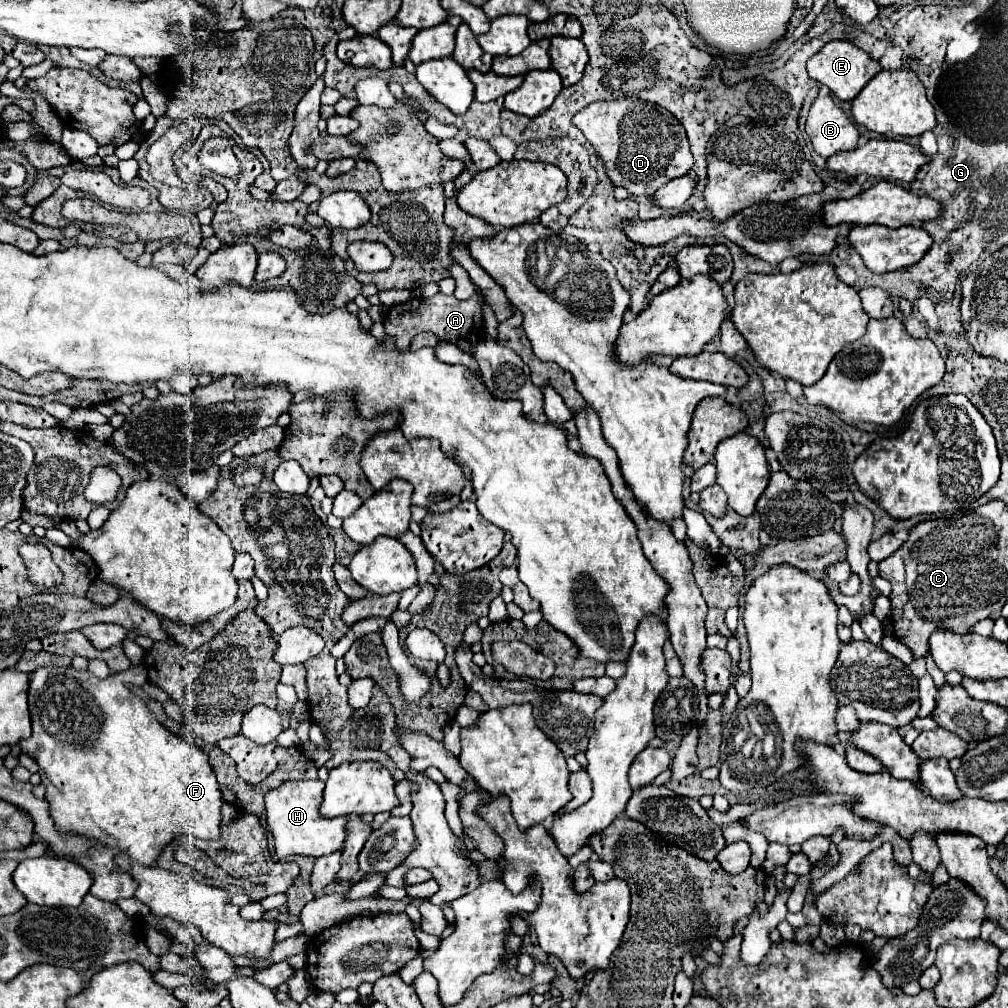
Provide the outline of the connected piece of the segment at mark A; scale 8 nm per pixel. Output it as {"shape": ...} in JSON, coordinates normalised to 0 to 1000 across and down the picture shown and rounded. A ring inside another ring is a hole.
{"shape":[[[437,290],[429,296],[409,296],[405,300],[393,302],[385,308],[385,312],[381,315],[381,325],[383,325],[383,331],[391,335],[391,341],[397,347],[403,347],[413,331],[429,329],[435,337],[448,339],[458,349],[468,351],[470,343],[482,333],[478,304],[476,304],[476,294],[474,292],[470,292],[464,298],[452,298],[450,294],[442,294],[442,292],[437,292]]]}

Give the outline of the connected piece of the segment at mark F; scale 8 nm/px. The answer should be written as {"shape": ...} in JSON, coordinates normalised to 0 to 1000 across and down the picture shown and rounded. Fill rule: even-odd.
{"shape":[[[142,660],[130,661],[125,667],[119,667],[115,671],[107,671],[103,675],[91,671],[89,667],[77,667],[71,661],[65,661],[65,663],[42,663],[42,665],[38,665],[36,669],[30,671],[30,687],[28,687],[30,712],[32,712],[32,730],[20,736],[22,746],[28,748],[30,752],[34,752],[38,756],[38,760],[40,760],[40,766],[45,768],[41,769],[42,777],[46,781],[45,793],[50,798],[50,808],[54,812],[56,821],[62,827],[73,827],[73,829],[81,827],[81,831],[87,831],[89,835],[93,835],[93,839],[87,841],[85,847],[81,845],[81,847],[73,849],[73,851],[77,853],[77,857],[87,861],[87,865],[93,871],[89,887],[93,887],[95,891],[105,893],[105,895],[115,895],[119,891],[131,891],[135,881],[137,881],[137,877],[131,873],[131,867],[121,863],[121,861],[117,861],[117,857],[113,855],[117,847],[125,847],[131,853],[141,855],[141,857],[155,857],[155,851],[159,849],[163,839],[169,837],[177,827],[190,827],[194,831],[210,831],[212,833],[212,831],[218,829],[218,815],[220,815],[218,802],[220,802],[222,794],[220,794],[214,770],[212,770],[212,766],[210,766],[210,762],[206,758],[206,750],[194,738],[190,738],[190,736],[187,736],[183,732],[173,730],[161,718],[157,718],[155,710],[147,704],[143,694],[139,694],[135,688],[131,688],[123,681],[123,679],[131,679],[131,677],[143,677],[143,679],[147,677],[147,668]]]}

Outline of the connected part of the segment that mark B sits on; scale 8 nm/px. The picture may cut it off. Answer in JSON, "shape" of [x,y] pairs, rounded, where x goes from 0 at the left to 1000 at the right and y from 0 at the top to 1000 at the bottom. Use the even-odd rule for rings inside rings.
{"shape":[[[812,95],[800,119],[800,133],[815,157],[835,149],[847,149],[853,137],[849,123],[833,109],[823,95]]]}

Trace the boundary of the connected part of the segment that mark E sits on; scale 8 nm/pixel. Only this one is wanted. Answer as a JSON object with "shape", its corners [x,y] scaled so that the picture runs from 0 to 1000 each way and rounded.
{"shape":[[[827,40],[827,42],[821,42],[812,54],[808,54],[804,60],[802,60],[802,73],[806,79],[821,85],[831,99],[847,99],[853,89],[859,85],[859,81],[863,81],[871,71],[875,69],[873,62],[865,60],[861,52],[849,48],[845,42],[839,42],[839,40]]]}

